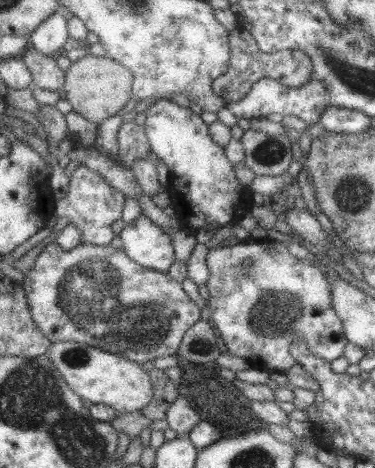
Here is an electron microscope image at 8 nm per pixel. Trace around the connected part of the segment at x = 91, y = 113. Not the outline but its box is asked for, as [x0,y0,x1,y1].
[63,52,132,125]

